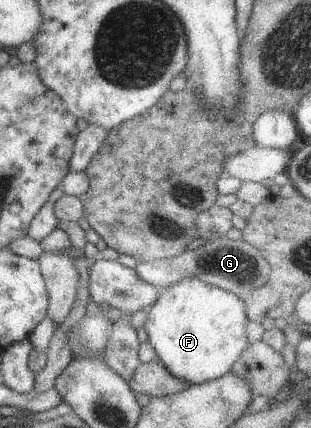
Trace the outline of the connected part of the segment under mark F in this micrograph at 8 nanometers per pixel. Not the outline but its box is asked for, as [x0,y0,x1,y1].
[143,278,249,384]

